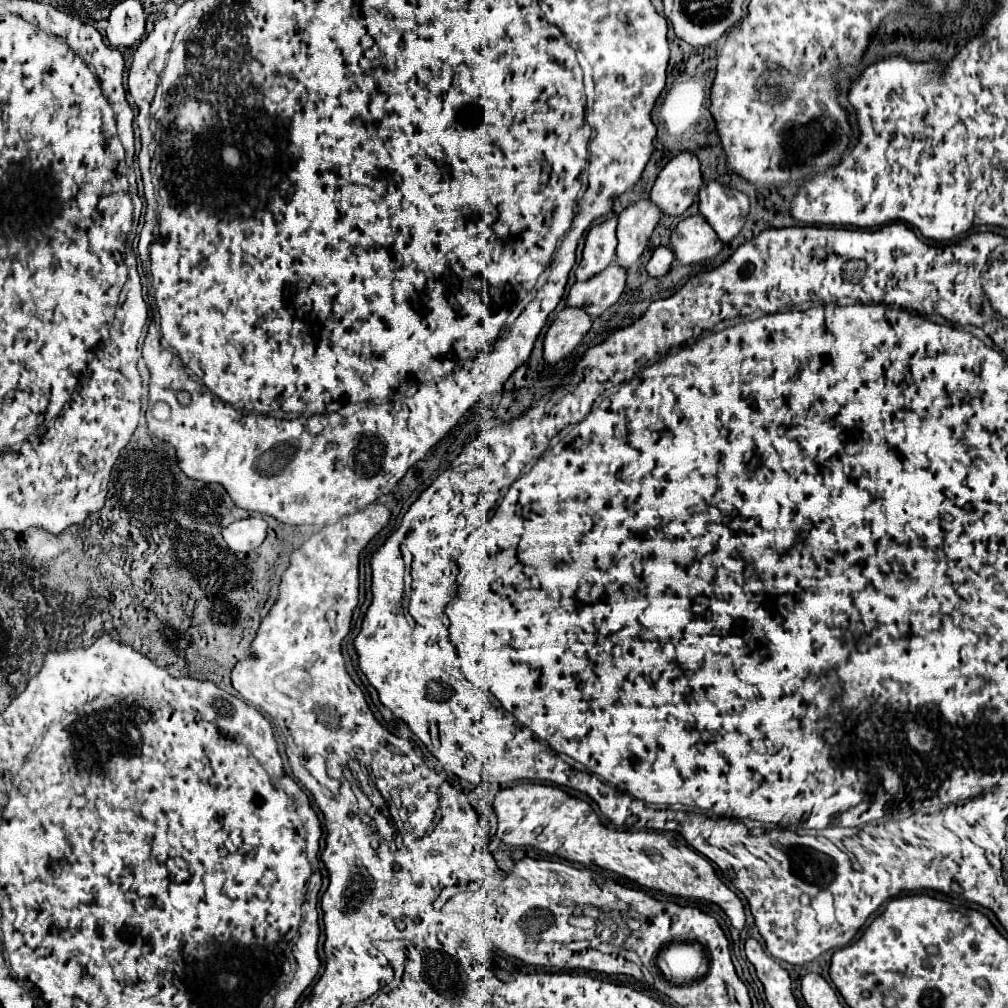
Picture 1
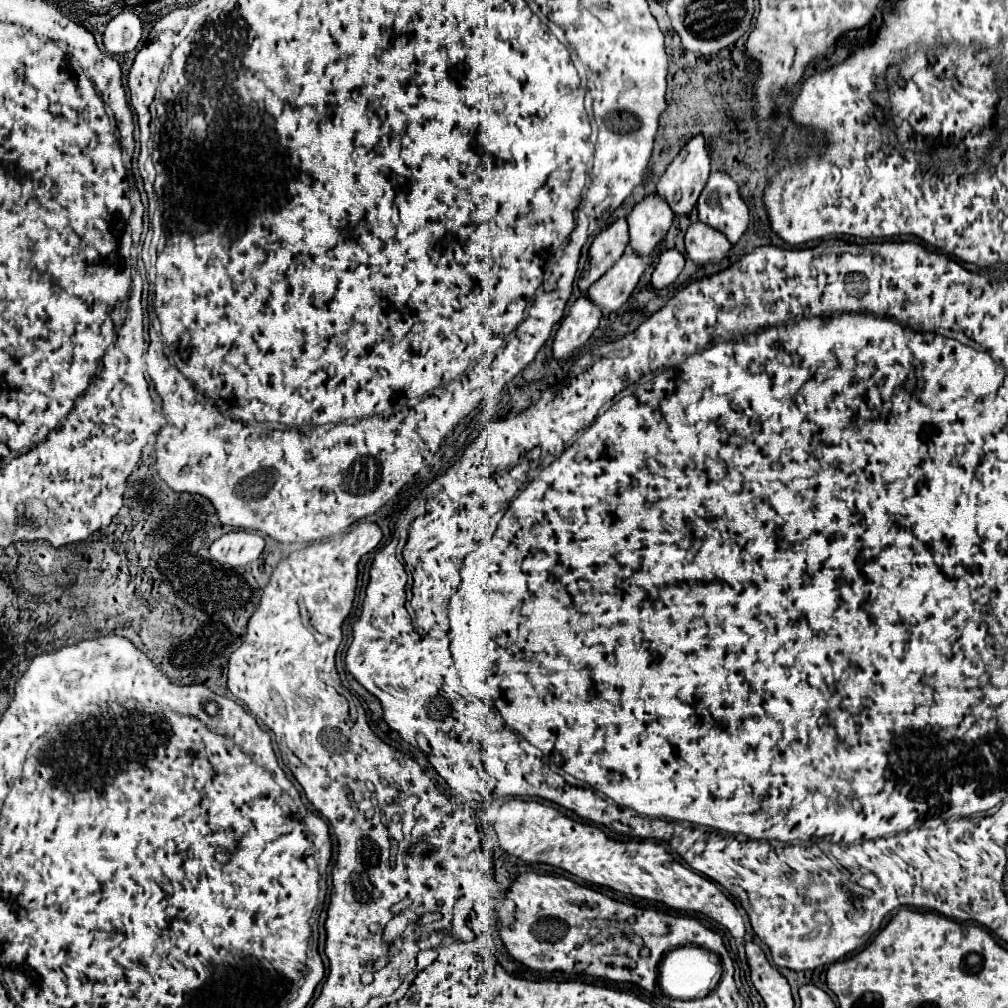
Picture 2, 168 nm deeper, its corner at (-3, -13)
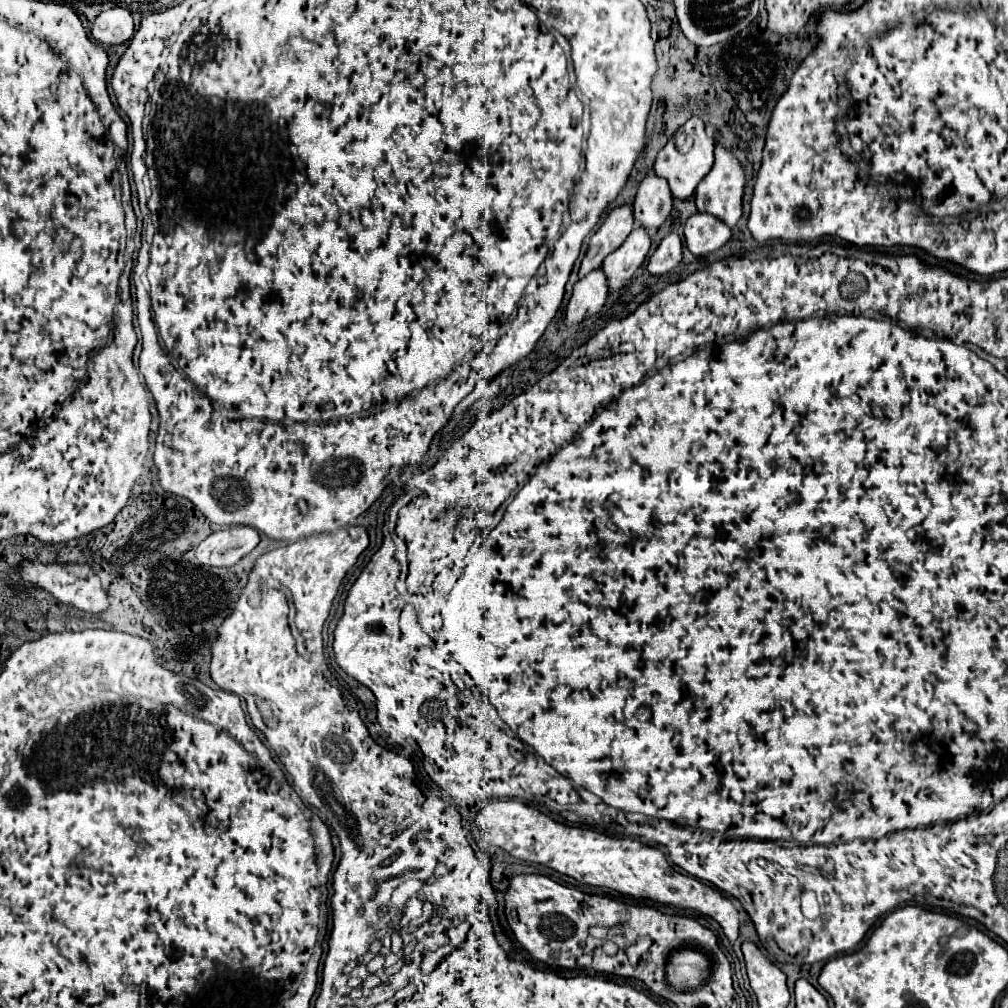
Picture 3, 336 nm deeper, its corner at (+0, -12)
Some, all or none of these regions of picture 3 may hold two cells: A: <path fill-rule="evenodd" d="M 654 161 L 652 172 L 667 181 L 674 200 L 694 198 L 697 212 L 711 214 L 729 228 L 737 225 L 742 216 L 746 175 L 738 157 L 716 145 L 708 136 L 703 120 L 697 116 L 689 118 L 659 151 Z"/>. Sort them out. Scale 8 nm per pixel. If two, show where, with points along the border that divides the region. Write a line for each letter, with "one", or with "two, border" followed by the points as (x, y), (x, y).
A: two, border (716, 145), (713, 149), (713, 164), (696, 186), (694, 197)

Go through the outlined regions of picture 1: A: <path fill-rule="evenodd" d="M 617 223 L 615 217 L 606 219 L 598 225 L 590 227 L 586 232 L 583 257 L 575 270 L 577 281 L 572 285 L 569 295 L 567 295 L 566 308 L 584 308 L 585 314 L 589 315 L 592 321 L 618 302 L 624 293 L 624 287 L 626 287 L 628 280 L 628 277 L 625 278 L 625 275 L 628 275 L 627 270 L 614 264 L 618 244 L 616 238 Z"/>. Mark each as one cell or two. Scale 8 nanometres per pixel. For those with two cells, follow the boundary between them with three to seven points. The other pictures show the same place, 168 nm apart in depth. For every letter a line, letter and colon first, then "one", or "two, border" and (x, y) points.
A: two, border (613, 263), (611, 262), (591, 278), (577, 281)

